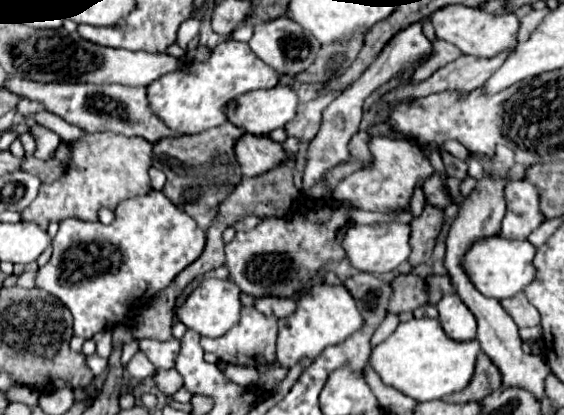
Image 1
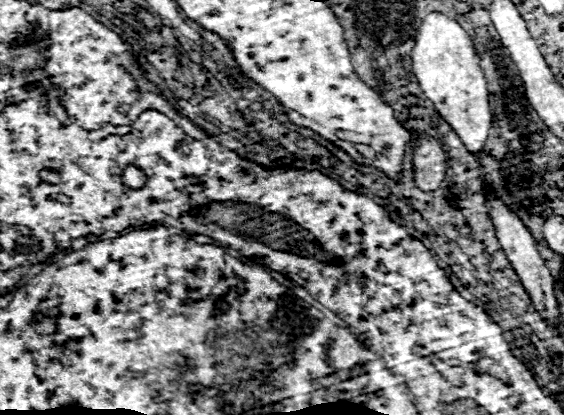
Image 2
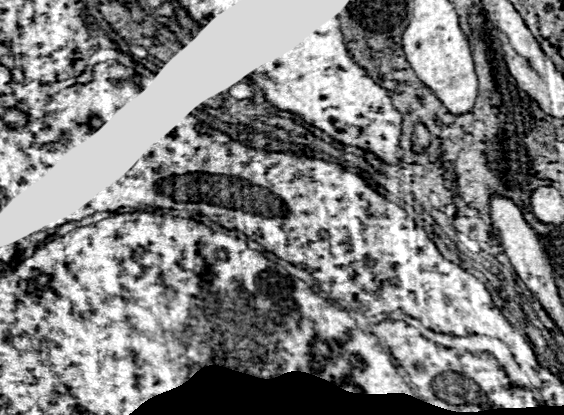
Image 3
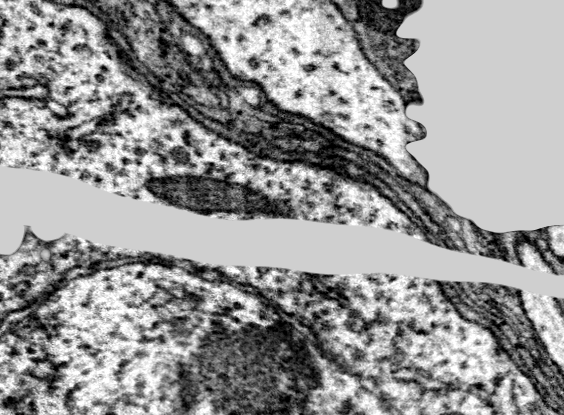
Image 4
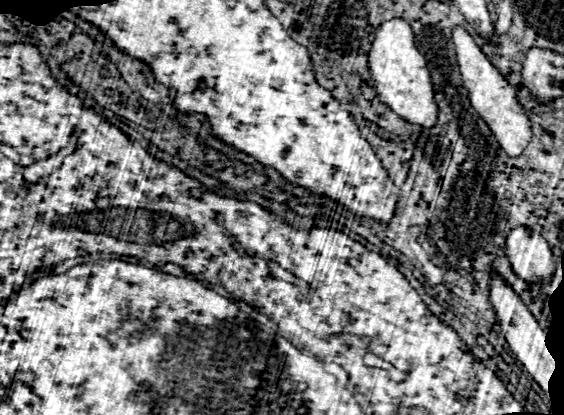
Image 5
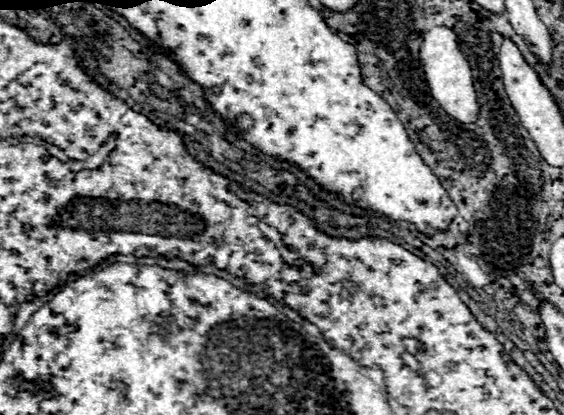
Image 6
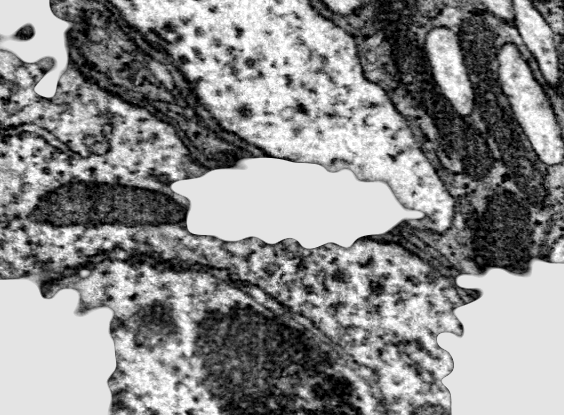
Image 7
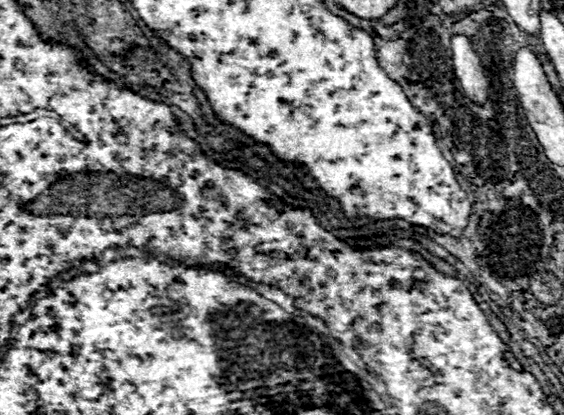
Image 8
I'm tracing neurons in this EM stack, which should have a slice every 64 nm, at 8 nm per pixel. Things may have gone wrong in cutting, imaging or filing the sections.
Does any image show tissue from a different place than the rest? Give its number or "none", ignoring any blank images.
1

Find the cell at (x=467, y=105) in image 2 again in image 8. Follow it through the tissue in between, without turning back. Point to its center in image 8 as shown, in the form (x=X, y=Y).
(x=466, y=65)

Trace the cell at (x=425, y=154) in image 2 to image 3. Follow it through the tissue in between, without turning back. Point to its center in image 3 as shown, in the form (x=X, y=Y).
(x=423, y=138)

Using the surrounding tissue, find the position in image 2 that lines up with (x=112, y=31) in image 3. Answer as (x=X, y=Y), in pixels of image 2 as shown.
(x=152, y=81)

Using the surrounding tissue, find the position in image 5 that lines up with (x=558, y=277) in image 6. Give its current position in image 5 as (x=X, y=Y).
(x=516, y=273)

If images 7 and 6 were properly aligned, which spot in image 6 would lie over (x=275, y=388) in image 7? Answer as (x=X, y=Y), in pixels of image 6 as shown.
(x=280, y=397)

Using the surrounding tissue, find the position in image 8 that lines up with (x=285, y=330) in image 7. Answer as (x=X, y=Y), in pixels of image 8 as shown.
(x=297, y=324)

